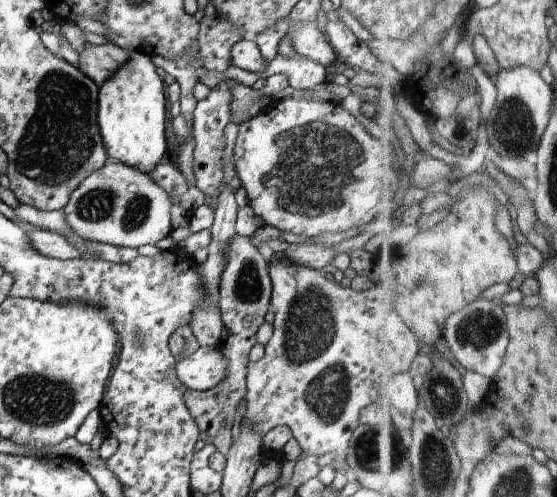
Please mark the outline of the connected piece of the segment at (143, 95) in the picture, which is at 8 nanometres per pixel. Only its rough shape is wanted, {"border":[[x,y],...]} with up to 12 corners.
{"border":[[149,55],[98,89],[109,158],[151,174],[168,158],[165,84]]}

